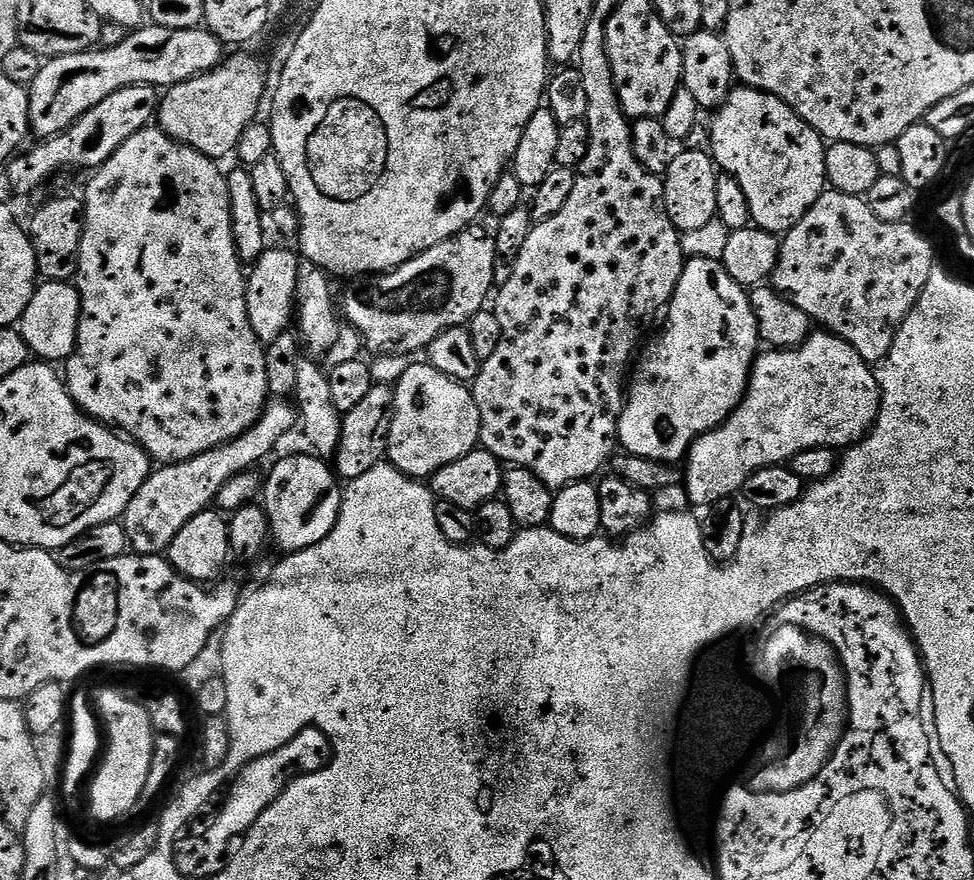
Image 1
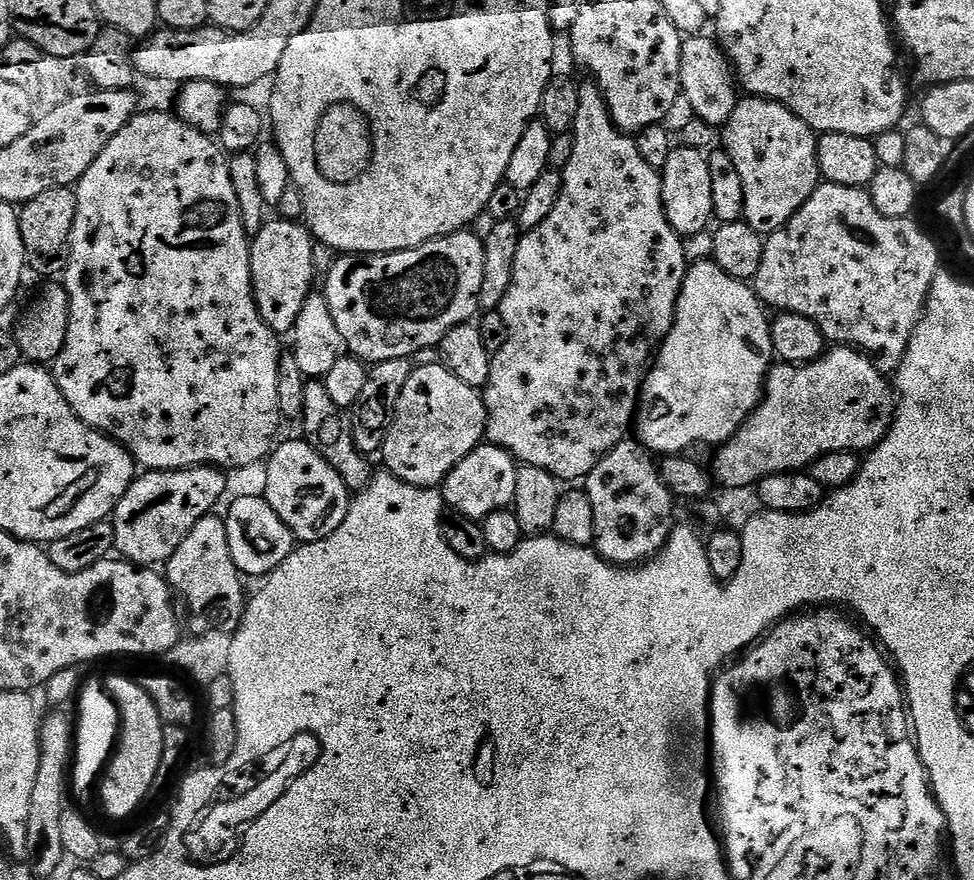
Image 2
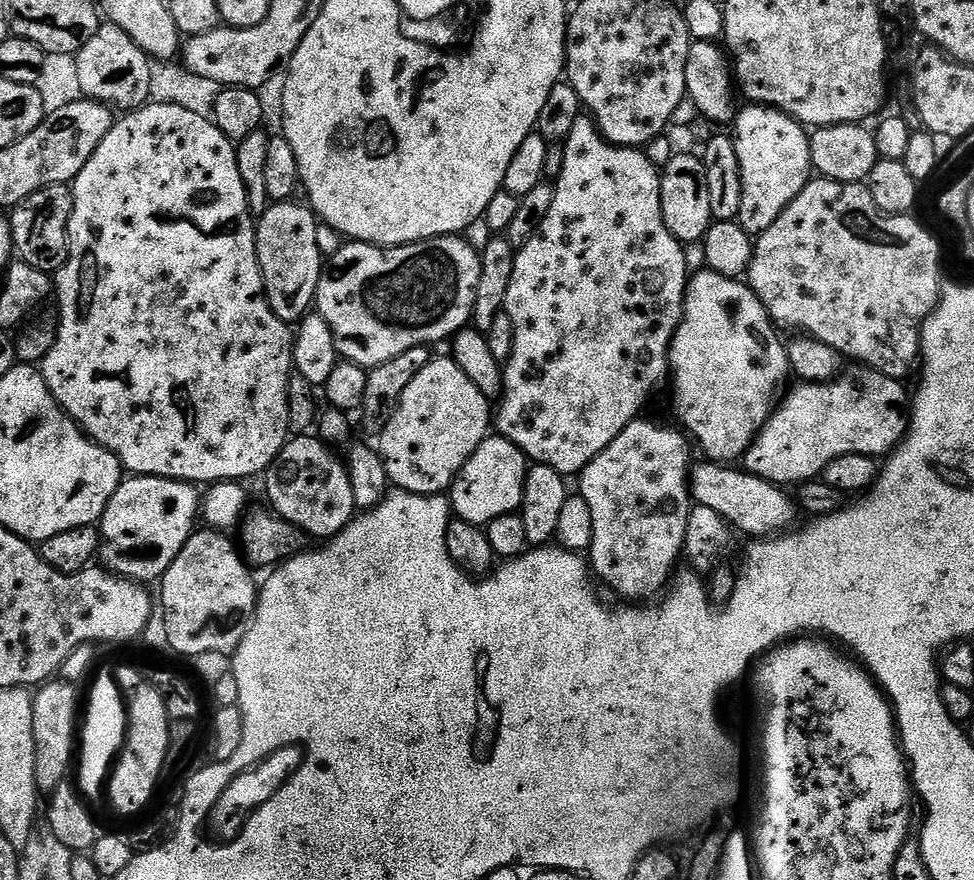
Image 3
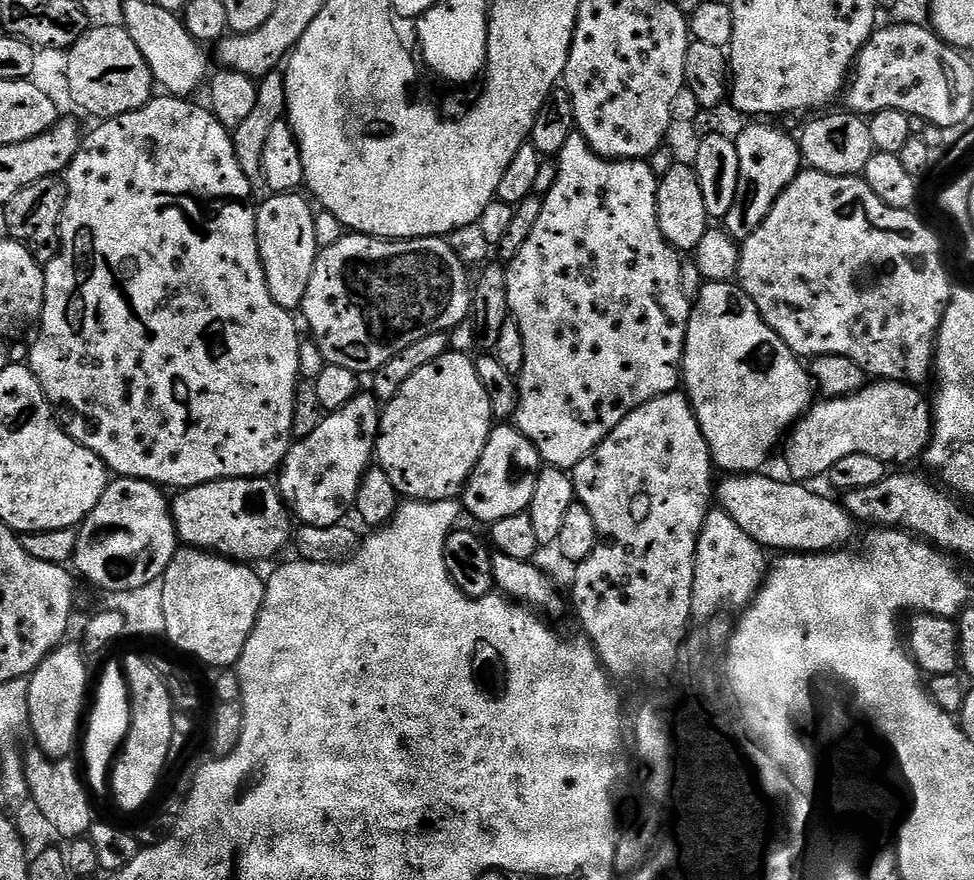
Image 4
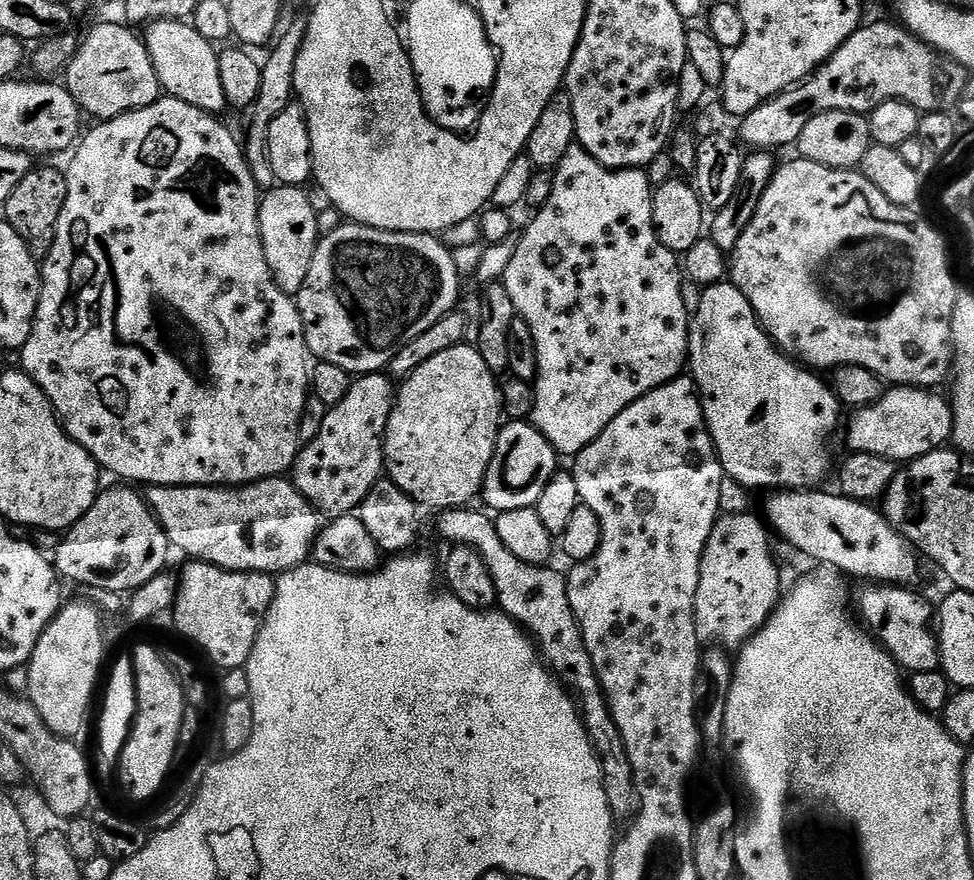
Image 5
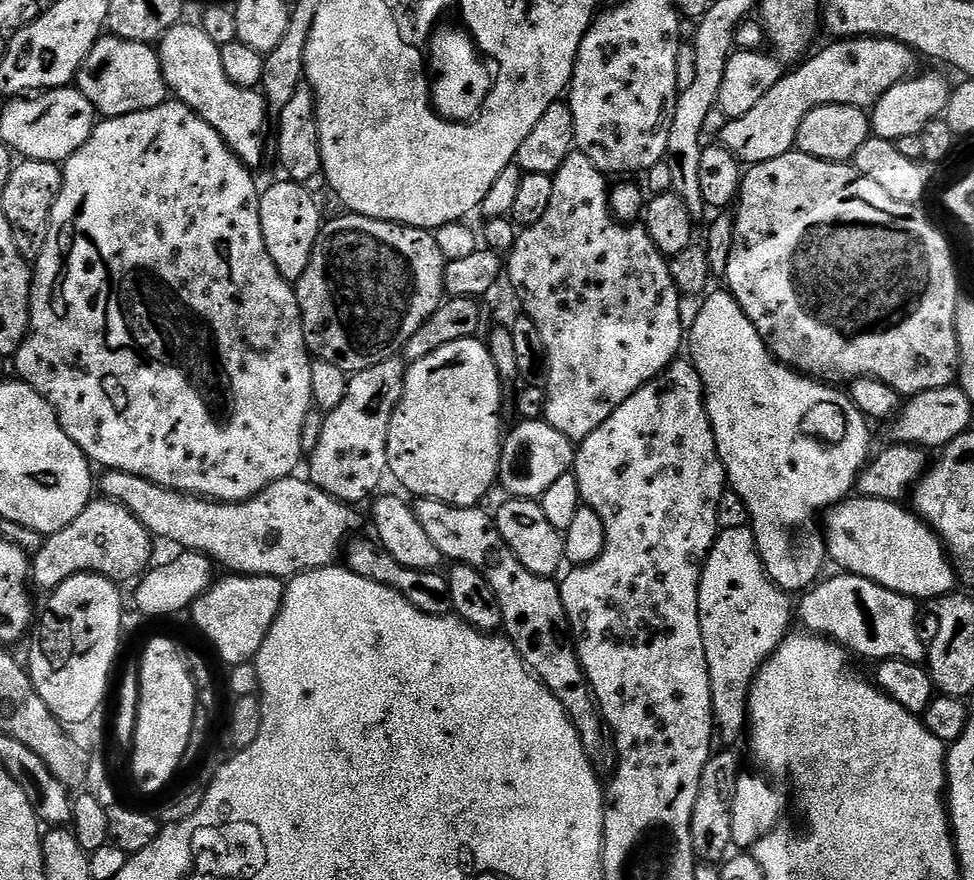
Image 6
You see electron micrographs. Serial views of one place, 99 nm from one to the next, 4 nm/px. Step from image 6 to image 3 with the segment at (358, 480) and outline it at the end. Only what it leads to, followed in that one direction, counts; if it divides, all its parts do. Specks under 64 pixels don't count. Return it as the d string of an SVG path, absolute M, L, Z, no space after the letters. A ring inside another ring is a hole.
M293 435L263 477L271 511L281 520L301 528L310 538L336 536L358 512L348 469L332 457L332 452L333 449L315 435Z

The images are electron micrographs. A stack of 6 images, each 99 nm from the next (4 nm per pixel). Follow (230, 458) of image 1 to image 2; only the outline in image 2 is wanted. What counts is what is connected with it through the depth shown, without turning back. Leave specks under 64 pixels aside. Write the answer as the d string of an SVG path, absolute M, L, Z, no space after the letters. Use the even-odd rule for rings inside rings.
M182 468L179 472L145 471L132 481L126 494L116 501L115 551L129 564L137 566L164 566L178 550L182 538L194 530L202 517L224 496L228 480L219 468Z

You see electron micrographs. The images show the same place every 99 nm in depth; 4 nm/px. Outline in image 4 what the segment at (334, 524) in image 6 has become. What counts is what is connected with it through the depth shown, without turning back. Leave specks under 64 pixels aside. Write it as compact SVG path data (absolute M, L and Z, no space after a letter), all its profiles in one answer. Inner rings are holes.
M238 478L237 480L208 480L193 488L177 491L171 497L172 521L176 523L176 534L181 545L214 552L237 562L256 562L276 556L284 547L289 547L294 536L294 517L288 510L279 487L268 478Z

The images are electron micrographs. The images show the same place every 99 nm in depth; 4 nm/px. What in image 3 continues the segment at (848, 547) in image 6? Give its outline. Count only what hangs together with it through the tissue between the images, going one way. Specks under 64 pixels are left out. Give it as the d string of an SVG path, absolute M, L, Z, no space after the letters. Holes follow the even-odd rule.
M707 458L693 463L690 469L690 495L697 504L722 514L722 518L737 533L745 532L748 538L767 538L793 527L792 519L798 515L793 497L783 487L745 472L724 462ZM737 468L737 469L736 469ZM740 531L740 532L739 532Z

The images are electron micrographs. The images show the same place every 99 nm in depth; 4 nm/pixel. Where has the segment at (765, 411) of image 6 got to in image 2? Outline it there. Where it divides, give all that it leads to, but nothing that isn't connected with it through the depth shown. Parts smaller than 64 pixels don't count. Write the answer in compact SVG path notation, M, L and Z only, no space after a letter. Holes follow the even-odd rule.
M711 259L703 260L700 263L693 263L689 267L688 271L684 274L682 290L676 303L676 320L672 324L670 334L664 339L663 344L660 345L658 351L655 353L654 359L648 369L648 375L644 378L644 386L640 389L640 402L634 421L634 436L639 443L648 449L649 453L657 454L656 452L660 452L659 455L665 457L687 453L689 451L688 447L691 444L712 444L711 446L719 446L725 444L747 422L750 413L760 405L760 401L764 395L764 381L768 378L770 365L774 360L772 326L770 316L767 316L767 314L769 315L760 297L756 295L755 291L745 281L736 280L730 274L726 274L726 270L719 268Z

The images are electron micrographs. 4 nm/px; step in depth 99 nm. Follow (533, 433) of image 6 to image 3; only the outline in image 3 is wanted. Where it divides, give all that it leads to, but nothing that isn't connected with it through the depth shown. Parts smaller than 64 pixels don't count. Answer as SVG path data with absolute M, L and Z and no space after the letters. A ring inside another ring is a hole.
M490 434L470 454L466 466L457 474L450 489L450 508L459 519L487 526L494 518L502 518L511 512L519 513L522 494L526 486L526 474L530 461L514 442L499 434Z

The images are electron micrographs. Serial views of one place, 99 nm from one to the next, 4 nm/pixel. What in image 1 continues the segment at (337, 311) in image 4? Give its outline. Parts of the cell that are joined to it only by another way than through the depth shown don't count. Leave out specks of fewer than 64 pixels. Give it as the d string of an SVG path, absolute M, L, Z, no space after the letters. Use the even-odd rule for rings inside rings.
M465 230L450 237L438 246L430 246L410 262L393 268L390 272L377 275L369 282L360 278L344 292L342 316L345 321L360 332L363 347L369 352L381 352L384 356L408 356L411 352L423 353L438 334L447 328L458 328L467 325L468 319L478 314L485 307L484 300L493 291L492 279L496 276L496 241L491 235L479 236L476 230Z

